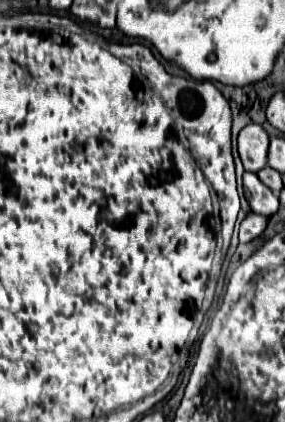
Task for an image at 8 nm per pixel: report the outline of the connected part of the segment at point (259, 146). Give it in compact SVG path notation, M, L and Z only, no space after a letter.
M249 124L239 132L239 156L247 172L257 172L267 166L269 136L259 124Z

